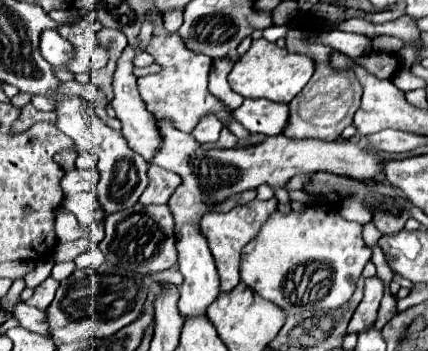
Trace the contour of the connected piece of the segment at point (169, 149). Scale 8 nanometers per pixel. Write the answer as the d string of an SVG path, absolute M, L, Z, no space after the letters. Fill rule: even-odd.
M158 121L162 133L162 147L152 159L154 165L164 167L180 175L182 183L168 201L168 207L174 215L176 231L188 221L200 221L204 213L218 201L224 201L246 189L256 189L262 183L270 187L284 187L298 173L334 173L340 177L350 177L358 181L382 181L384 161L376 155L362 151L352 141L320 141L320 139L288 139L284 135L266 137L262 143L246 149L210 149L204 151L188 135L172 127L168 121Z

